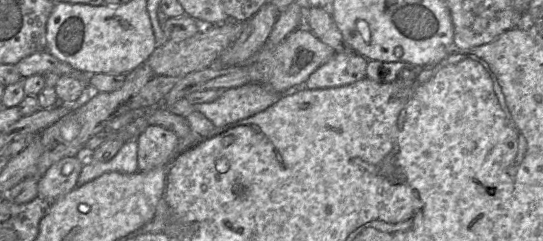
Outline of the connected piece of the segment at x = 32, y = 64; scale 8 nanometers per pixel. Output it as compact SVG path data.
M47 50L35 52L21 59L16 65L22 79L32 75L42 75L51 71L58 75L68 75L77 79L81 79L88 86L89 74L73 68L66 62L63 62Z

